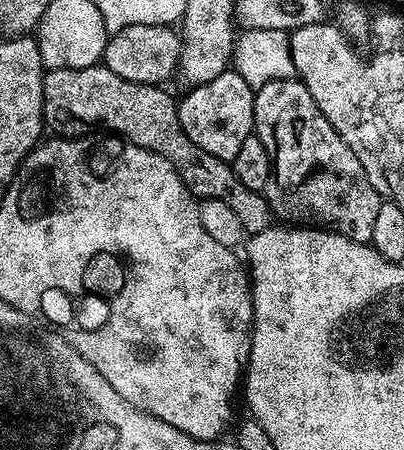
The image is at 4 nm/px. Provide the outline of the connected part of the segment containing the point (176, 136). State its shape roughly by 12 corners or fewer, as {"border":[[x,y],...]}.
{"border":[[103,65],[44,72],[57,136],[113,131],[166,157],[249,236],[274,211],[231,163],[198,149],[175,98]]}

